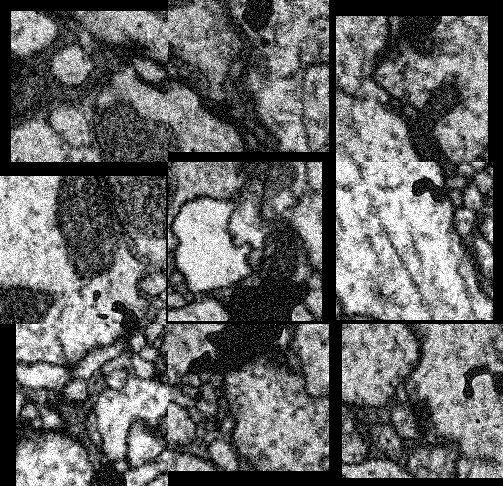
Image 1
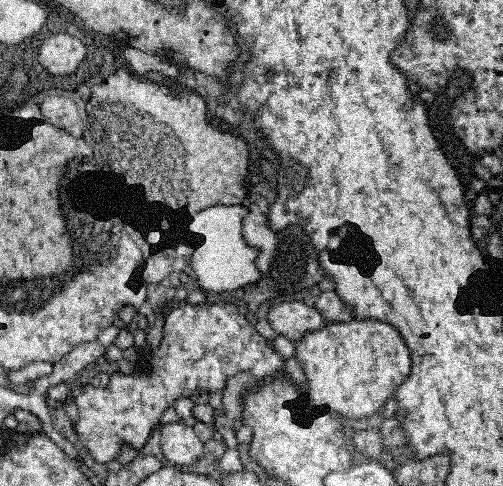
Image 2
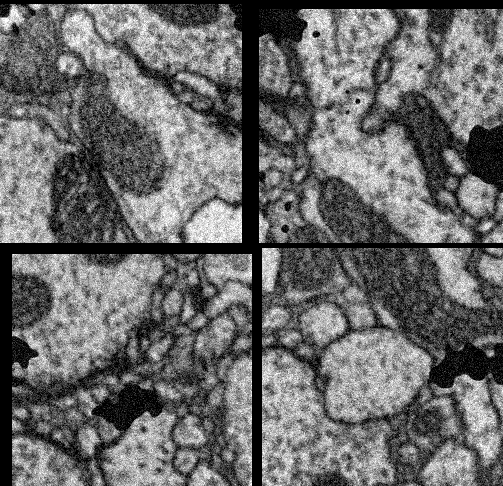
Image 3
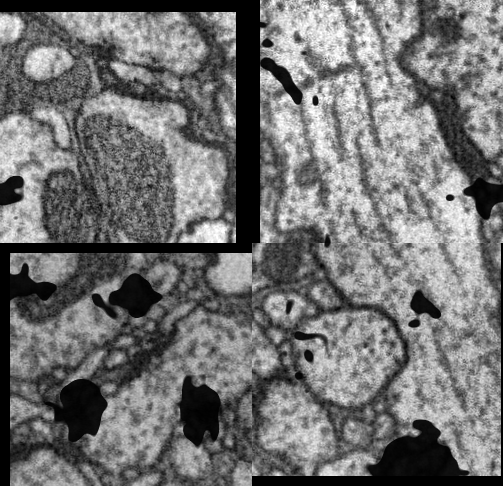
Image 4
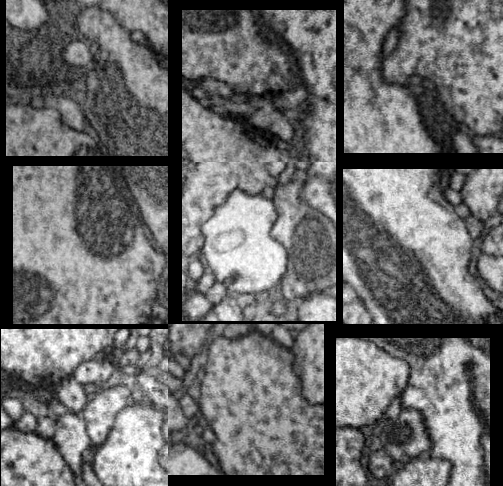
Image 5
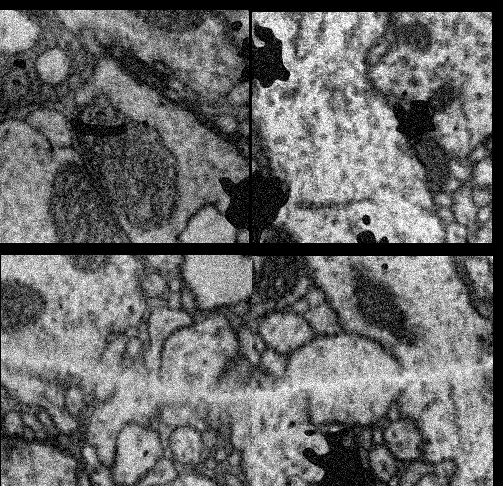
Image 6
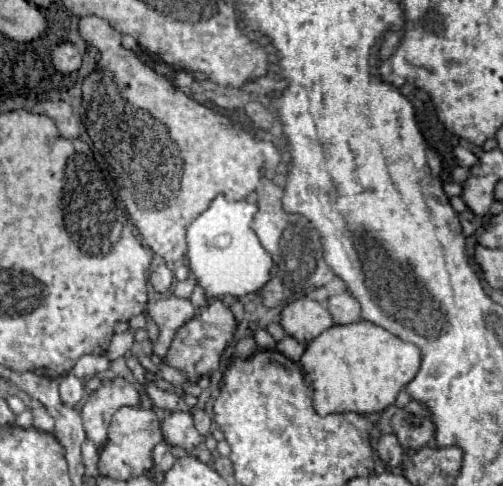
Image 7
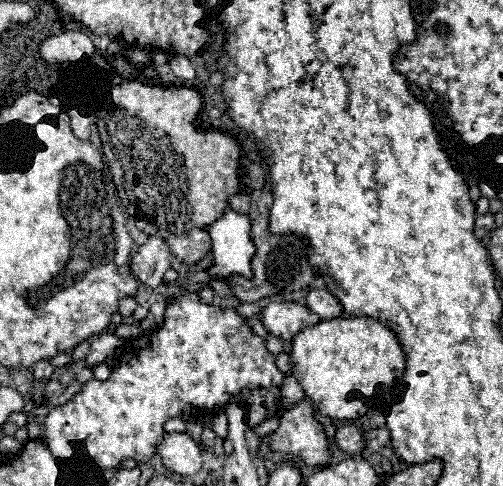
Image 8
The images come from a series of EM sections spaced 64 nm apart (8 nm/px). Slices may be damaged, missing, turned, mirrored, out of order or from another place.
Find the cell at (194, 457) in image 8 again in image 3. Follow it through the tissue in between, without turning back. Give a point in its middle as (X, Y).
(188, 434)

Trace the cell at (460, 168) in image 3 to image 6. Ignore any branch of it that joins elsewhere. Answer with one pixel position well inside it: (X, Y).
(456, 168)

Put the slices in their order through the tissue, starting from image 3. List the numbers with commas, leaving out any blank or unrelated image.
3, 5, 7, 6, 1, 2, 4, 8

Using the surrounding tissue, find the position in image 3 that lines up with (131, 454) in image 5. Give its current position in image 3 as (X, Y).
(142, 460)

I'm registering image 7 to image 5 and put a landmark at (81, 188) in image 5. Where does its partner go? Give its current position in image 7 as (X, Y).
(69, 184)

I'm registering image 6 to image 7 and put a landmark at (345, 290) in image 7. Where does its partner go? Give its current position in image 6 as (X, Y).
(329, 302)

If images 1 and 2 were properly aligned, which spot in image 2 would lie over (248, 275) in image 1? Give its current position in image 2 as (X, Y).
(262, 279)

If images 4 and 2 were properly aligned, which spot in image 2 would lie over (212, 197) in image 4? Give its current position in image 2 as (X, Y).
(228, 186)

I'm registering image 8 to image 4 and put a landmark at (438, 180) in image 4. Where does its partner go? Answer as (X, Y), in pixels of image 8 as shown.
(430, 180)

